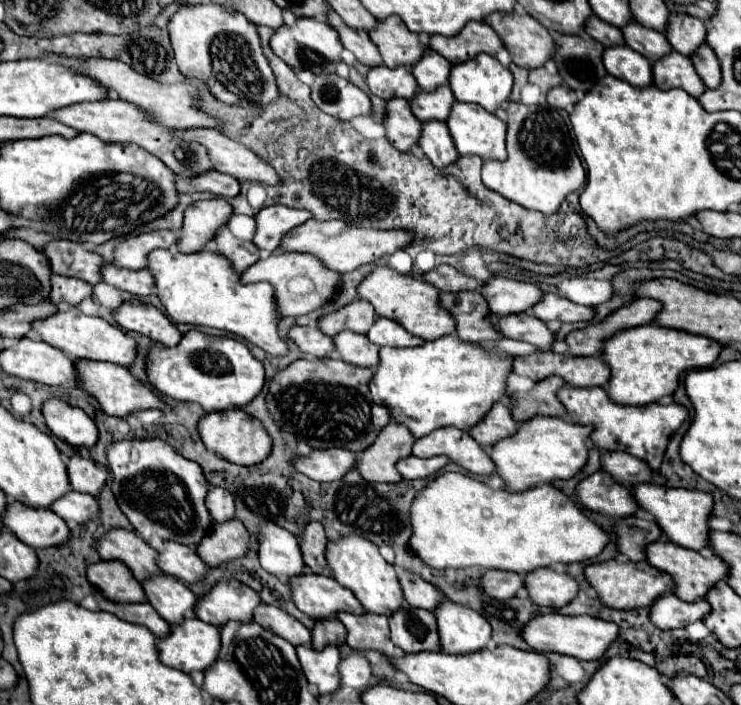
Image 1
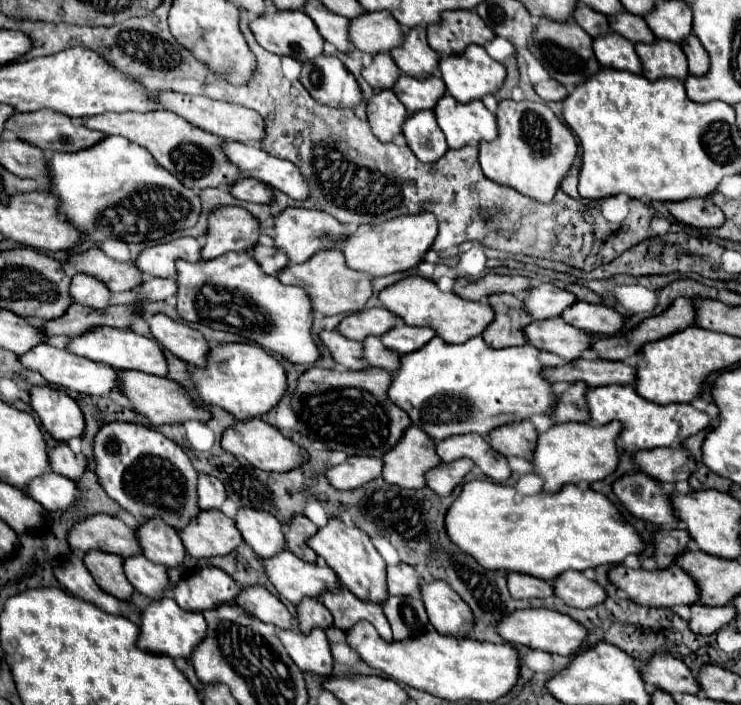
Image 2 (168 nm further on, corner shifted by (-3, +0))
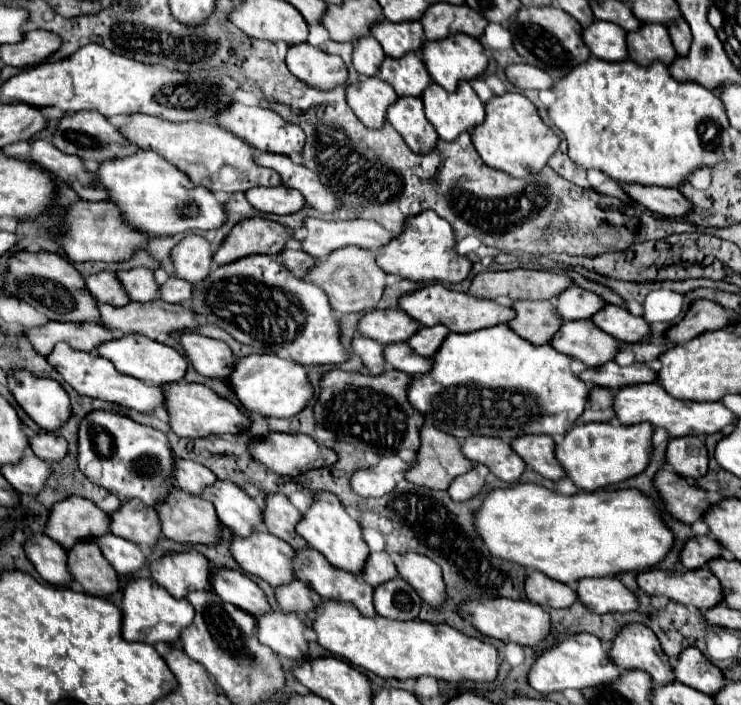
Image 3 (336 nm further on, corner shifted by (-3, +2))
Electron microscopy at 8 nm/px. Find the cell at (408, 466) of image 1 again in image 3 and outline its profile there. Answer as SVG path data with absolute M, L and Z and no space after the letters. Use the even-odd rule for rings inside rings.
M474 463L472 471L468 471L468 473L456 477L446 491L448 491L448 495L450 495L452 499L456 499L456 501L470 499L472 495L476 495L476 493L482 489L482 485L484 485L484 481L486 481L486 475L488 475L488 469L486 469L482 463Z

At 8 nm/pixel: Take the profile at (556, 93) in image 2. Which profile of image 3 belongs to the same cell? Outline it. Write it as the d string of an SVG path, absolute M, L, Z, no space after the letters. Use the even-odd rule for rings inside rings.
M528 63L510 65L506 69L506 77L510 83L514 83L522 91L526 91L526 89L542 91L542 89L552 89L552 85L554 85L554 79L546 71L540 71L538 67L532 67Z

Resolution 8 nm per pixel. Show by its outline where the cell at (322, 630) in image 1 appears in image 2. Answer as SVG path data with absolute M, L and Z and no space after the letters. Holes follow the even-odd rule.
M312 599L300 601L300 605L296 605L296 621L302 633L310 633L314 627L332 627L332 615L328 613L328 609L322 605L322 601Z

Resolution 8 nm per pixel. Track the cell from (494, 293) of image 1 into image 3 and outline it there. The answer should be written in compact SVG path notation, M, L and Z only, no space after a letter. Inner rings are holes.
M576 285L562 291L556 299L556 315L560 315L560 319L564 321L566 319L588 319L600 307L604 307L604 301L596 293L580 289Z

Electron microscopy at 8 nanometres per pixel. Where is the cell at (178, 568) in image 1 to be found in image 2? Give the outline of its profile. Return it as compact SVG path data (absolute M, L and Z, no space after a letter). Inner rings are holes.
M148 521L148 525L138 525L136 539L142 547L142 555L152 563L160 563L164 567L182 565L186 549L176 529L164 525L164 521Z

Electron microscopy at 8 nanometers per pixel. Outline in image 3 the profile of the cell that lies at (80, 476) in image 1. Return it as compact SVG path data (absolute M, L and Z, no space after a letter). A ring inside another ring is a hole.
M42 433L42 435L34 435L30 439L30 447L34 451L36 457L54 463L54 461L62 461L68 453L68 441L60 435L54 433Z

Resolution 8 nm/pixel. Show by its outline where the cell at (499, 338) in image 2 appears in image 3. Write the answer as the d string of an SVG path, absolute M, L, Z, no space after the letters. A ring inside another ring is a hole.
M518 299L512 301L512 309L516 311L516 317L508 321L508 327L532 345L548 343L562 323L550 301Z

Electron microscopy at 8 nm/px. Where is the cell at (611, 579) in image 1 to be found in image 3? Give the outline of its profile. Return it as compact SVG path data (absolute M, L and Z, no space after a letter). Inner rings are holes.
M708 569L694 571L642 571L636 575L638 587L648 595L668 597L670 601L692 605L706 611L722 601L722 589L718 579Z

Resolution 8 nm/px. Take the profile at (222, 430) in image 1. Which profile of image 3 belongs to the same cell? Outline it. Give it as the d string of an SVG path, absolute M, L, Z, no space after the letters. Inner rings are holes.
M270 433L268 437L254 441L248 445L248 451L254 461L264 465L266 469L278 473L278 475L290 475L296 477L300 473L306 473L310 469L318 467L328 467L336 461L336 453L324 445L318 445L312 437L308 435L288 435L288 433Z

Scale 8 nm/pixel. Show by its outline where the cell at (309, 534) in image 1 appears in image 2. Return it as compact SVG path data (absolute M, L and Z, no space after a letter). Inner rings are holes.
M296 515L292 517L292 523L288 523L286 529L286 547L296 553L296 557L304 561L316 561L316 553L306 545L306 539L312 537L318 527L306 517L306 515Z

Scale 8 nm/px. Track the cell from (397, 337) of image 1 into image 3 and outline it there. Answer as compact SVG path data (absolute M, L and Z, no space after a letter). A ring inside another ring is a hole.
M444 325L420 327L406 343L414 353L418 353L422 357L432 357L432 353L436 353L436 349L440 347L440 343L444 341L446 335L448 335L448 329Z

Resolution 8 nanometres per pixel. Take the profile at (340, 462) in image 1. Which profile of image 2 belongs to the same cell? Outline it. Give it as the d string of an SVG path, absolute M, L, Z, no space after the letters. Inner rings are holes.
M358 455L346 459L336 467L330 467L326 473L328 481L340 491L358 489L360 485L378 479L380 475L382 475L382 459L358 457Z

